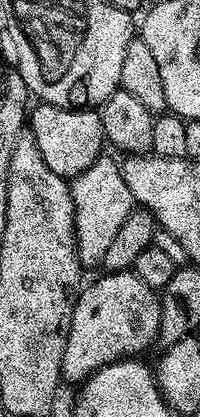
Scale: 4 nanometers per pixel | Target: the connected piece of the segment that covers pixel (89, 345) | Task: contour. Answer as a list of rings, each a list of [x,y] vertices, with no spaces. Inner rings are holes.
[[[117,270],[103,275],[97,282],[92,282],[88,287],[77,293],[76,302],[72,305],[72,323],[70,336],[66,340],[66,352],[62,356],[60,373],[63,381],[83,383],[91,374],[103,371],[111,362],[120,362],[131,354],[140,354],[151,342],[155,343],[160,336],[160,294],[150,284],[146,284],[132,270]]]

